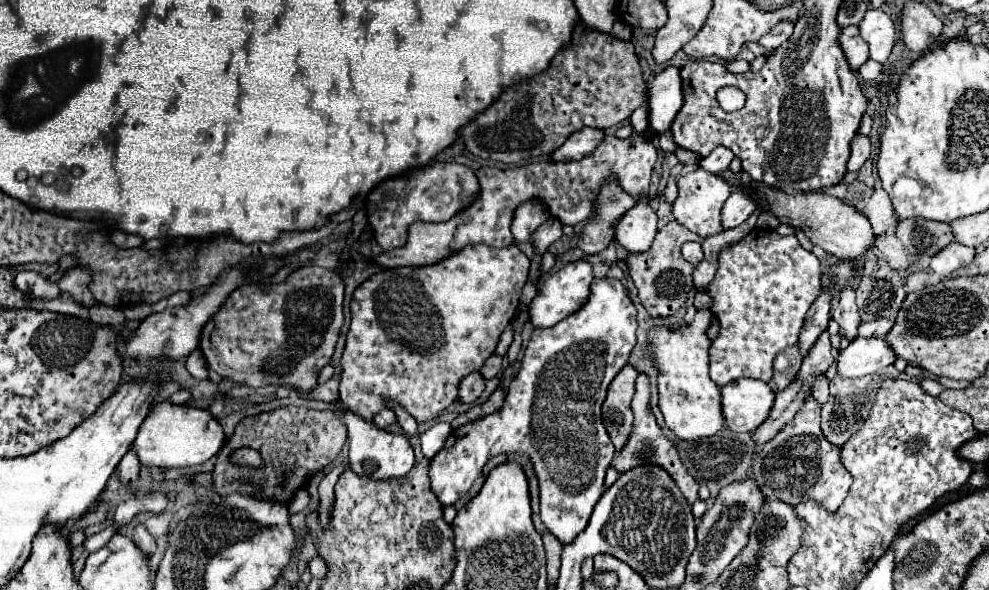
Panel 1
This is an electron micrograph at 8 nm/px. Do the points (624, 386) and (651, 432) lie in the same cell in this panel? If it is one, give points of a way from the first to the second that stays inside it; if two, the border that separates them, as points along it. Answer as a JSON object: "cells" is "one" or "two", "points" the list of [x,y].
{"cells":"two","points":[[616,452],[623,449],[624,444],[629,441],[633,430],[634,415],[631,403],[635,396],[638,373]]}

